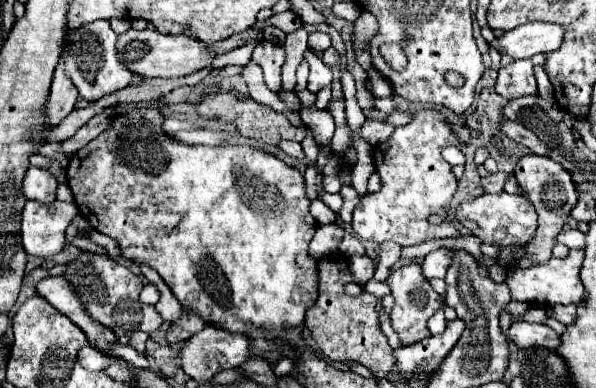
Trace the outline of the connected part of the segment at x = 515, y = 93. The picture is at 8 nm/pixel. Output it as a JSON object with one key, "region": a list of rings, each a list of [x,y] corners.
{"region":[[[530,58],[514,60],[508,66],[498,70],[496,92],[504,98],[518,98],[526,94],[536,94],[536,78],[534,78],[534,64]]]}

